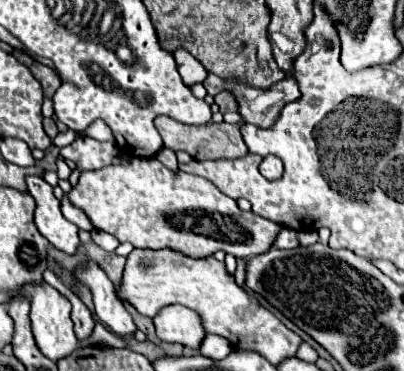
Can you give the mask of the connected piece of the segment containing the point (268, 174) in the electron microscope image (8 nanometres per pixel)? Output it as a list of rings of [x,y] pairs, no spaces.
[[[268,155],[264,157],[264,161],[260,163],[260,173],[266,177],[266,179],[280,179],[282,177],[282,171],[284,171],[284,165],[282,161],[276,157],[276,155]]]

